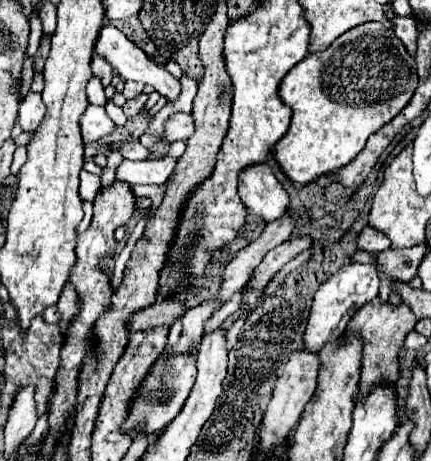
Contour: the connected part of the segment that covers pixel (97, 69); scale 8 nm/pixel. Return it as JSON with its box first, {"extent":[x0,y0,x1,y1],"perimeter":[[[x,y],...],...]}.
{"extent":[92,56,112,86],"perimeter":[[[94,56],[94,60],[92,60],[92,70],[94,70],[94,76],[98,76],[98,78],[102,80],[104,86],[110,84],[110,80],[112,80],[112,68],[108,66],[106,58]]]}

